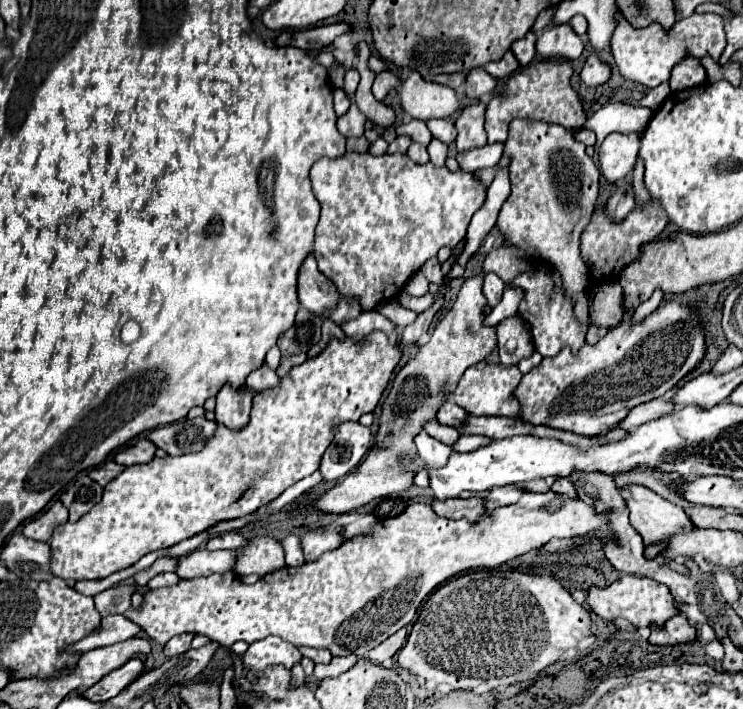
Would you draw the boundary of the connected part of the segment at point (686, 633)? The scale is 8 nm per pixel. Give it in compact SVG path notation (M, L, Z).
M676 614L674 618L670 618L670 622L666 622L666 626L662 626L662 630L658 630L658 626L650 626L650 644L658 644L658 646L674 646L674 644L684 644L696 638L696 630L688 624L686 616Z

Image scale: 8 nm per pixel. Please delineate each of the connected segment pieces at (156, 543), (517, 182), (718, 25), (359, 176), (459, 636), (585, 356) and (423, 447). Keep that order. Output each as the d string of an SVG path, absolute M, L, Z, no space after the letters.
M370 332L368 338L332 338L328 346L314 358L292 368L280 384L254 394L250 420L242 430L228 430L218 424L218 430L196 454L154 458L148 464L124 468L112 482L104 486L102 500L84 514L78 522L58 526L50 538L50 572L64 580L100 580L116 570L132 566L148 552L172 548L174 544L200 534L222 520L240 518L256 512L260 506L278 498L286 488L300 478L318 470L324 450L334 440L334 426L342 422L358 422L362 414L374 412L388 380L402 358L402 344L386 332Z
M512 120L510 124L510 136L504 144L504 154L512 158L510 162L510 182L512 192L508 200L504 202L496 226L502 230L502 236L508 244L524 250L530 256L536 256L540 260L546 260L554 268L560 270L564 288L574 298L574 312L580 322L590 322L588 318L588 286L590 276L588 270L580 258L578 242L580 232L588 226L592 210L596 206L598 198L598 178L600 172L590 156L586 156L586 146L574 140L574 134L570 134L566 128L558 124L548 124L542 120Z
M692 14L690 18L680 18L670 32L664 32L658 24L648 28L632 28L626 20L618 22L618 28L612 34L610 48L612 56L618 64L618 70L624 78L632 82L640 82L648 88L656 88L662 82L668 82L670 70L674 64L678 64L684 56L692 54L694 58L712 56L714 60L720 58L722 50L726 46L724 36L724 18L720 14Z
M346 152L340 158L320 158L310 170L310 180L322 206L312 248L318 270L336 284L340 298L358 300L362 312L374 310L382 300L398 296L406 280L428 258L436 256L442 246L454 248L460 244L466 238L470 218L486 200L486 186L482 186L474 172L450 172L446 166L438 168L432 162L416 164L408 154L374 156L370 152Z
M472 570L444 582L432 592L420 608L408 642L398 652L398 666L424 678L432 686L450 690L474 690L476 686L510 686L520 684L528 676L542 672L548 664L556 662L566 650L576 648L576 632L592 636L590 612L580 606L568 590L562 588L552 576L522 574L508 570L498 574L496 570Z
M678 300L662 302L650 316L642 322L620 322L608 330L608 334L596 344L584 344L576 354L570 350L560 350L554 358L544 358L536 368L522 376L514 398L520 404L518 420L524 420L532 426L548 426L556 430L574 432L580 436L600 436L618 426L626 412L634 406L648 402L652 398L664 396L672 390L684 376L700 366L706 356L706 340L702 330L702 320L694 304L680 304Z
M420 430L416 436L414 436L414 444L418 448L418 454L420 458L430 466L430 468L438 468L438 466L444 466L448 456L452 454L452 448L438 442L436 438L428 436L424 430Z

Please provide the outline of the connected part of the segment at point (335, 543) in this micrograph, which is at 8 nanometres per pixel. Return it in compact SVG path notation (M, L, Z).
M328 526L328 528L320 528L320 530L310 530L300 538L302 550L304 550L304 558L306 562L312 562L314 558L322 556L328 550L334 550L342 544L342 534L338 534L338 530L342 530L342 526Z

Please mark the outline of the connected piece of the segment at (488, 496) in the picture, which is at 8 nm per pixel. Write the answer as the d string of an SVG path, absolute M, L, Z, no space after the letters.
M504 486L504 488L492 488L490 492L484 492L480 498L484 502L484 508L492 510L492 508L498 508L498 506L508 506L508 504L518 502L518 498L522 494L524 492L518 486Z

